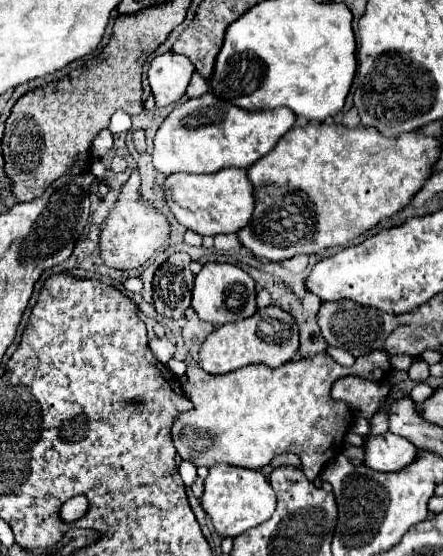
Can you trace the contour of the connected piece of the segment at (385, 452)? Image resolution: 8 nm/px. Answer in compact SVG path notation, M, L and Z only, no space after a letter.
M391 431L383 435L369 435L363 443L363 449L363 463L375 471L399 471L409 465L417 455L415 445Z

